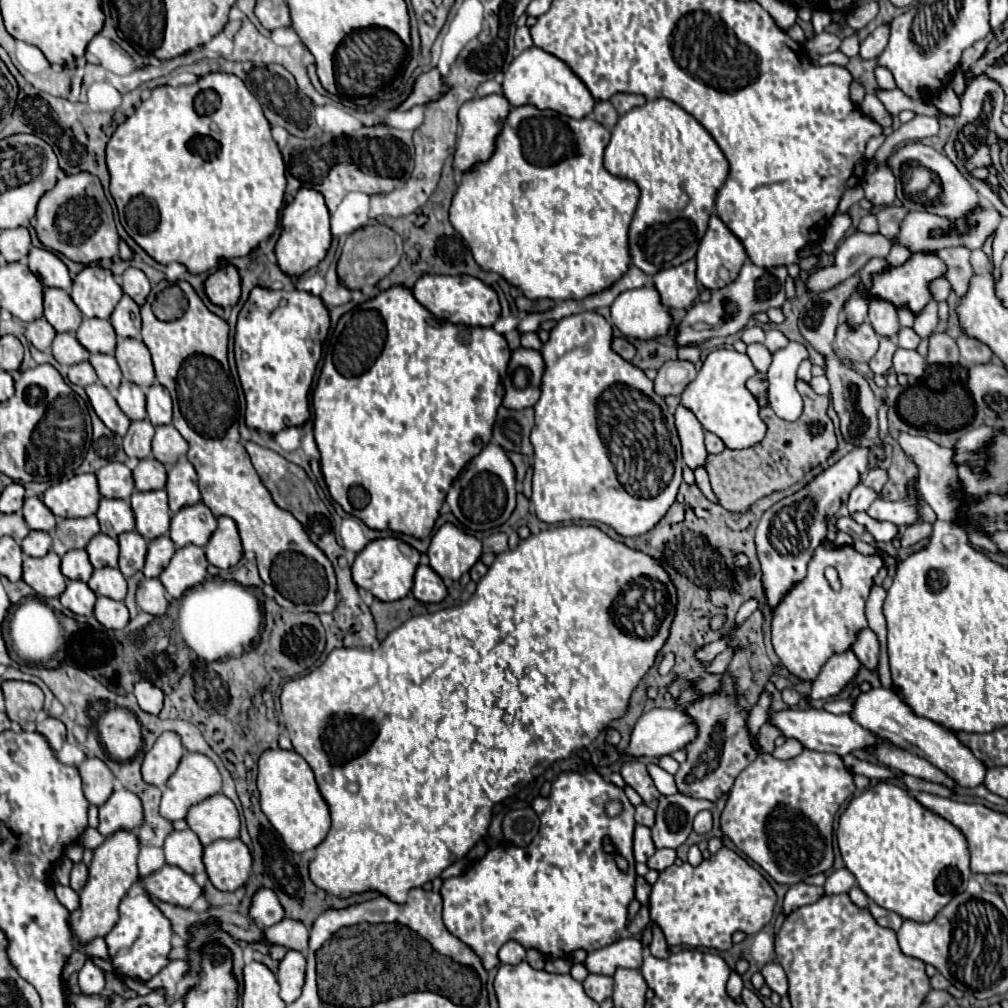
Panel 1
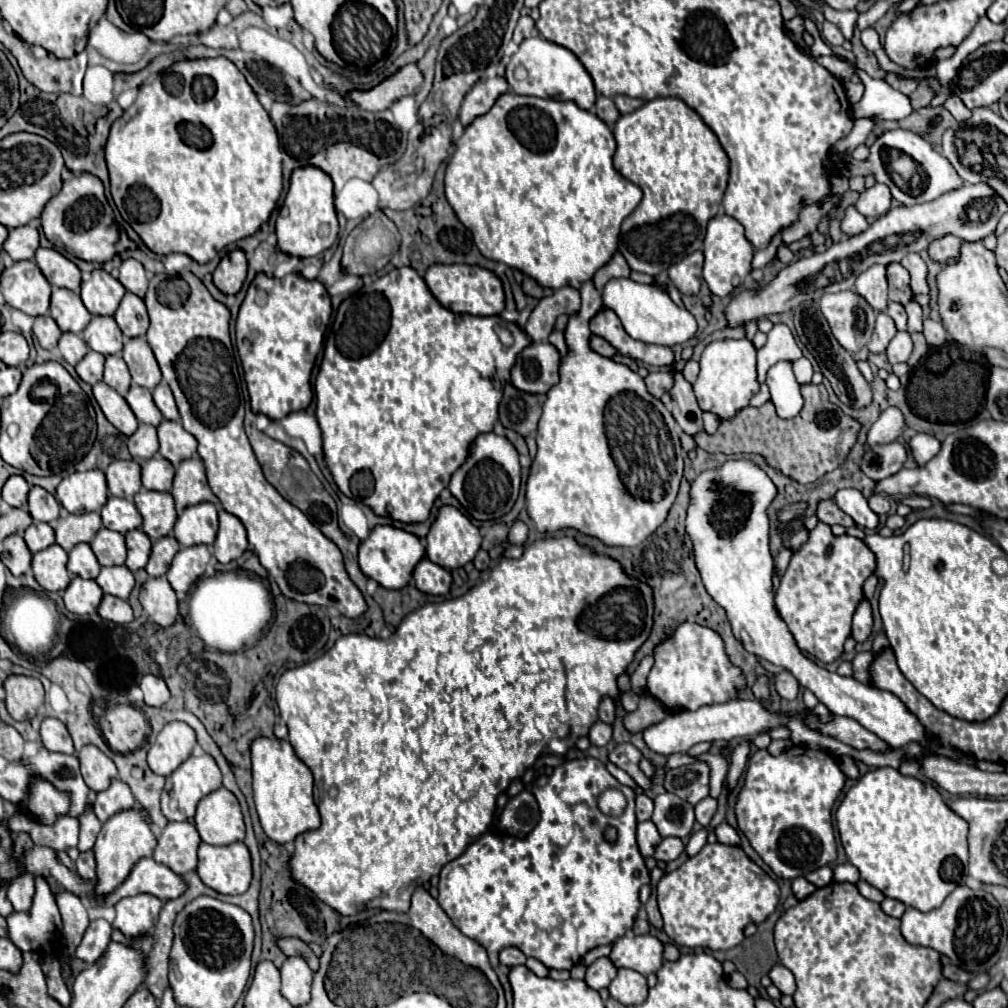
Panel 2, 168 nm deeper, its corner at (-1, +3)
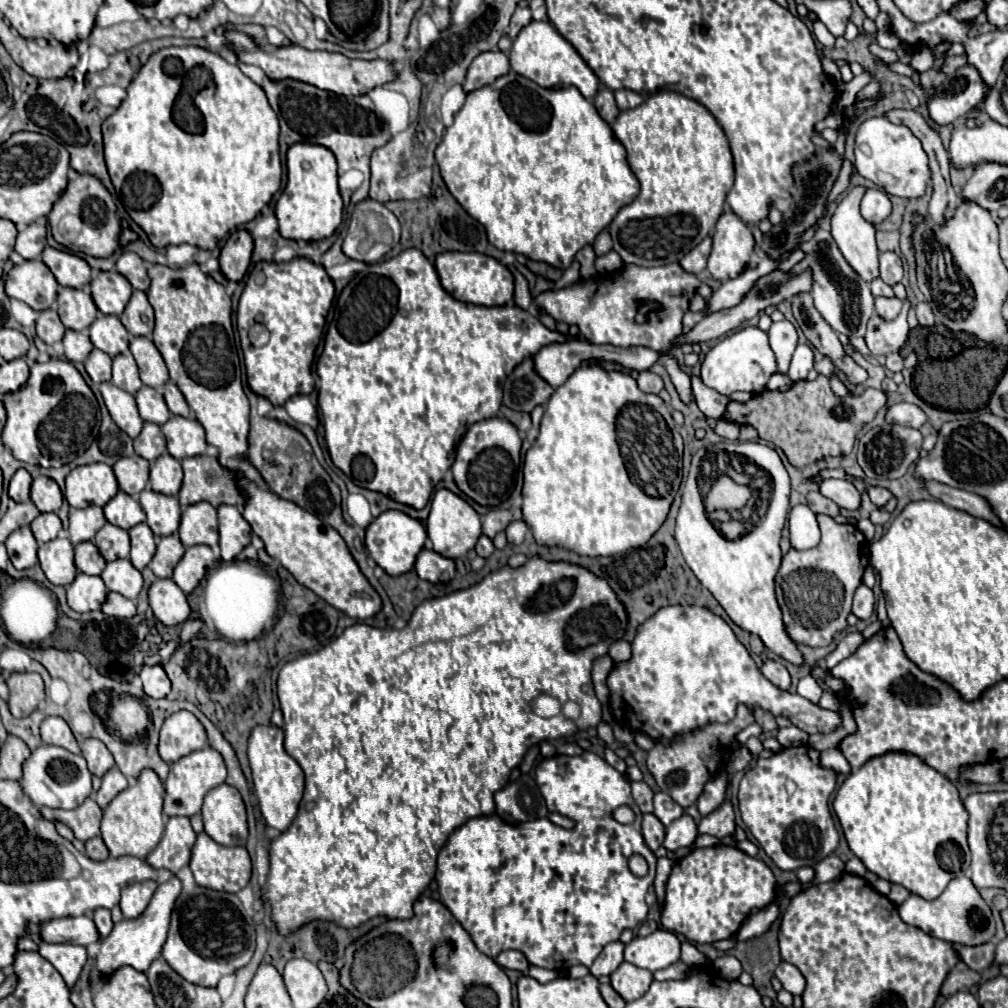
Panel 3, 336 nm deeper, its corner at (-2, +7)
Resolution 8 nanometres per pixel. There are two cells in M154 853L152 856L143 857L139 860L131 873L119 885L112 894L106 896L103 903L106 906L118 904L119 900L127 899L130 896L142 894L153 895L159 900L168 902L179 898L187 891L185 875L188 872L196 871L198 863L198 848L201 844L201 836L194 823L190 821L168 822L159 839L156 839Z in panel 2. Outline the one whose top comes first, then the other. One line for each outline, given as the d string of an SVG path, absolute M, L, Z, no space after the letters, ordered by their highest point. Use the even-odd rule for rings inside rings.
M190 821L168 822L159 839L156 839L153 859L160 864L169 866L173 872L185 877L188 872L196 871L198 863L198 848L201 844L201 836L194 823Z
M152 856L139 860L131 873L112 894L106 896L106 906L118 904L119 900L142 894L153 895L159 900L168 902L179 898L187 891L185 877L173 872L169 866L160 864Z

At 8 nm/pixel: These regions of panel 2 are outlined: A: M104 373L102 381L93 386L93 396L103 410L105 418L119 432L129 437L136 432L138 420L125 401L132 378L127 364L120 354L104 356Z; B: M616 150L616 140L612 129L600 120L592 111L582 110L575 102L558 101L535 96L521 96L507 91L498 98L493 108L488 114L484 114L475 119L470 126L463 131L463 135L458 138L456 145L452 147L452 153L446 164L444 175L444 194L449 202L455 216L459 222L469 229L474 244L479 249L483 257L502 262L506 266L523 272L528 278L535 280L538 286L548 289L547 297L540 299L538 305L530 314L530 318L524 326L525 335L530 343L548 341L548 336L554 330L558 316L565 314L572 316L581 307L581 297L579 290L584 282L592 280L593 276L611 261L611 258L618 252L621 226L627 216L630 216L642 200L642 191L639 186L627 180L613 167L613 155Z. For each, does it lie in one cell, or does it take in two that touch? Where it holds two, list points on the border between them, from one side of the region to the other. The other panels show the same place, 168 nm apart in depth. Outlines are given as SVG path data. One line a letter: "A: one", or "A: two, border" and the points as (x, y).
A: two, border (102, 381), (113, 388), (124, 396)
B: two, border (578, 290), (575, 287), (566, 285), (551, 291)

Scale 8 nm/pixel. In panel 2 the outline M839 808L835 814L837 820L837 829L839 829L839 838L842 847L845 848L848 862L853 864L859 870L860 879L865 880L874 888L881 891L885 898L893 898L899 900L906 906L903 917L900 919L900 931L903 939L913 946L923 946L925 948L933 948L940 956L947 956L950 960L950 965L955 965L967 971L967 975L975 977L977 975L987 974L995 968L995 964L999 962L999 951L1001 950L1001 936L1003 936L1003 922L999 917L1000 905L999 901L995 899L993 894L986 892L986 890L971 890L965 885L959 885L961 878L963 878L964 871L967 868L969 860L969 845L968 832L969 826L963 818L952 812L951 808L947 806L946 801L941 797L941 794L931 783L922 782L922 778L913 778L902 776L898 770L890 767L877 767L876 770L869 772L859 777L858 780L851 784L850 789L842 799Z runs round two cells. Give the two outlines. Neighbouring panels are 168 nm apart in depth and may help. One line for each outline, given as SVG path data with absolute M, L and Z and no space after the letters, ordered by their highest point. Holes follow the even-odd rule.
M877 767L853 782L842 800L835 817L848 862L859 870L860 879L881 891L885 898L899 900L919 912L930 912L958 888L970 855L967 841L969 826L952 812L931 783L922 782L921 777L902 776L890 767Z
M965 885L955 888L943 904L930 912L919 912L916 908L906 907L900 919L903 939L913 946L933 948L940 956L947 956L950 965L967 971L975 977L987 974L999 962L1003 922L999 917L999 901L986 890L971 890Z

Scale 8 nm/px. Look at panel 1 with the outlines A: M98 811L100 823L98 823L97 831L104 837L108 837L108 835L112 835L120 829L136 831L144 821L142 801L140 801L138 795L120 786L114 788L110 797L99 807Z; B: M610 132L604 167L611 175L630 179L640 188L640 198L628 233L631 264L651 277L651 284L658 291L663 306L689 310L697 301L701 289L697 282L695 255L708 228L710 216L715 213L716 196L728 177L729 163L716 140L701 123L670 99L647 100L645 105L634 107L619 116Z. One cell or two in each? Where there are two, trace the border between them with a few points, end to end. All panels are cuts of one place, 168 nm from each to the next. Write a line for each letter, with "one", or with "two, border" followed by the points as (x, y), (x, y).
A: one
B: two, border (694, 258), (689, 258), (676, 266), (664, 268), (651, 278)

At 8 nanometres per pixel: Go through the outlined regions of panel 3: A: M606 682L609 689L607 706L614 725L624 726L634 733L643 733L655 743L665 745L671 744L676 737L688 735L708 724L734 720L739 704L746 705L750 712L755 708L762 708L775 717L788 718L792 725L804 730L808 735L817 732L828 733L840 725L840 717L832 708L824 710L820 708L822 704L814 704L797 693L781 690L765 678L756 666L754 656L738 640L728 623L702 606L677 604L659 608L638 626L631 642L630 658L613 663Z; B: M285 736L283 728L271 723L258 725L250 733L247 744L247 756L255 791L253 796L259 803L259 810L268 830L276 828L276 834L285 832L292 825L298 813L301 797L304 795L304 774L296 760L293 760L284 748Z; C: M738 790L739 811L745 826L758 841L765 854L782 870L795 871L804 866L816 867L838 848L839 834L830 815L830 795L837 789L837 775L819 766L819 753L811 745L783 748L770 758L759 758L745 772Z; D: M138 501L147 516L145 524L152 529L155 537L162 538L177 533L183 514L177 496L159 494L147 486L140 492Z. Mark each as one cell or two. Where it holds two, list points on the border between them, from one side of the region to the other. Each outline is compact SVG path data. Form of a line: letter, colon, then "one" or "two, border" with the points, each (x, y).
A: one
B: one
C: one
D: one

